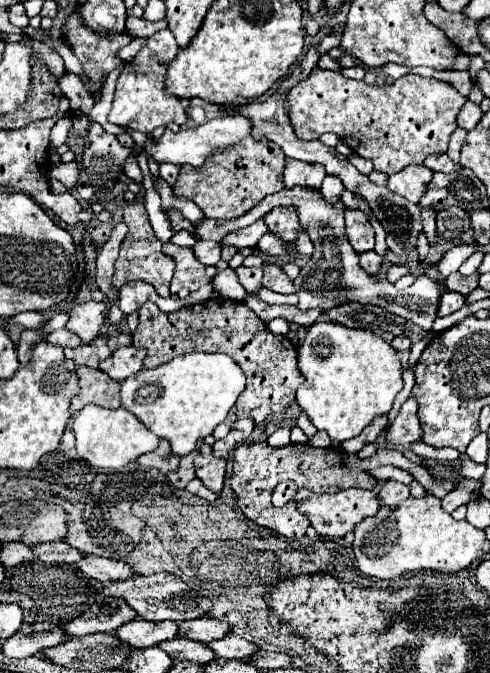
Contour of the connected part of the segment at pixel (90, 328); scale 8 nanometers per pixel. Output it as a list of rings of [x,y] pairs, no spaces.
[[[95,301],[81,303],[69,311],[67,329],[73,331],[75,335],[79,335],[79,339],[89,345],[101,333],[105,317],[107,317],[107,305],[105,303],[95,303]]]

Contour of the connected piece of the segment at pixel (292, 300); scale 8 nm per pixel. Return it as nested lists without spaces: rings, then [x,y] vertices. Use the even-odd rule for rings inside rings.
[[[261,289],[255,295],[269,305],[297,305],[297,295],[281,295],[281,293],[275,293],[269,289]]]

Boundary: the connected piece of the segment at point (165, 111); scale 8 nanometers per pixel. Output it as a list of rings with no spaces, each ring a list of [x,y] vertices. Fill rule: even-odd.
[[[169,29],[157,31],[147,39],[147,45],[135,55],[133,61],[129,61],[119,75],[117,89],[115,89],[115,99],[113,107],[109,113],[109,121],[115,125],[131,127],[141,133],[151,133],[153,129],[167,125],[167,123],[177,123],[185,125],[187,123],[187,113],[181,105],[181,99],[175,95],[169,95],[165,91],[165,75],[169,63],[175,59],[179,47],[175,43],[175,37]]]

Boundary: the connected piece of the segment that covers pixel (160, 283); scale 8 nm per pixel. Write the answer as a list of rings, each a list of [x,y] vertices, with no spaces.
[[[139,201],[127,203],[125,209],[123,209],[123,221],[125,221],[125,225],[129,227],[129,231],[127,231],[123,243],[121,243],[119,257],[117,257],[117,261],[115,261],[113,285],[119,289],[119,287],[123,287],[127,281],[141,279],[141,281],[153,285],[155,291],[157,291],[161,297],[169,297],[169,295],[171,295],[169,283],[171,283],[171,275],[173,275],[175,263],[171,263],[171,259],[167,259],[167,255],[161,253],[161,245],[163,245],[163,243],[155,237],[151,225],[149,225],[147,211],[145,211],[143,203],[139,203]]]

